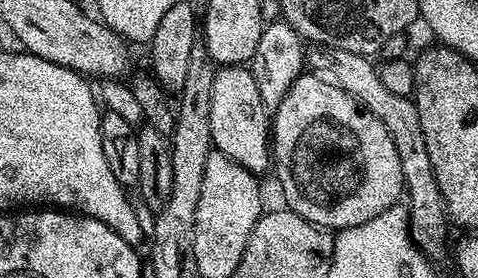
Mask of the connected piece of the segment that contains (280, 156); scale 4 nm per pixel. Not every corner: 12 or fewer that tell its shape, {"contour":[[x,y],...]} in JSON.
{"contour":[[300,74],[270,121],[283,204],[329,231],[404,193],[390,131]]}

